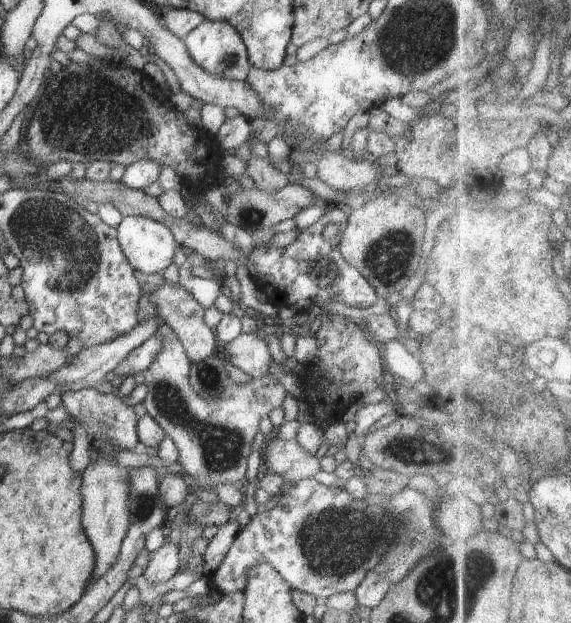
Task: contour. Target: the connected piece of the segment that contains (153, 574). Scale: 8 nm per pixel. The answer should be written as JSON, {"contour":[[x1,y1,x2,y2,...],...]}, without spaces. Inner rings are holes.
{"contour":[[166,540,165,543,150,552,150,559,142,576,149,583,167,582,178,572,180,567,180,546,174,546]]}

